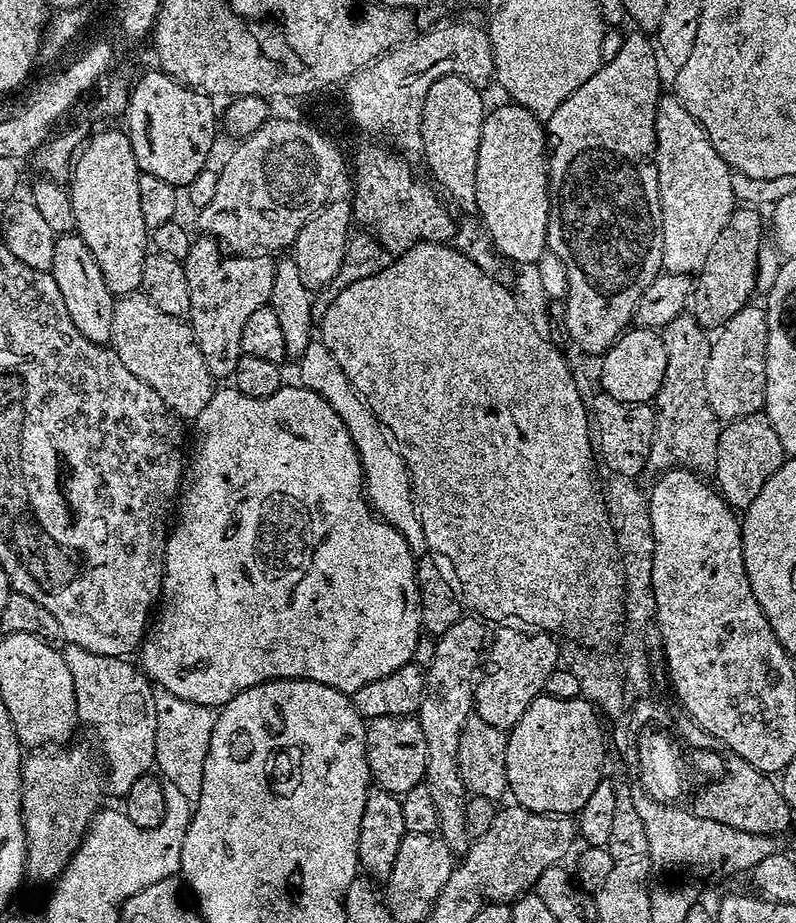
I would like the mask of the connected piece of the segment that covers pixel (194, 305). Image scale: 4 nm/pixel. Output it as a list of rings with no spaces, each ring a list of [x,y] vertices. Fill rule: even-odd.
[[[196,238],[190,254],[182,261],[186,283],[190,285],[190,310],[186,320],[213,378],[231,377],[235,373],[242,355],[242,326],[246,326],[254,310],[271,301],[276,265],[273,257],[268,256],[271,255],[225,254],[217,241]]]

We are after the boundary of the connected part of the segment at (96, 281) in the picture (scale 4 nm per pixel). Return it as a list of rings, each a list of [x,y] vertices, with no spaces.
[[[75,234],[57,235],[51,274],[54,282],[58,282],[62,302],[66,302],[66,311],[70,313],[74,326],[78,326],[90,342],[107,345],[112,339],[110,322],[114,322],[116,300],[106,286],[106,278],[102,278],[102,270],[98,270],[98,262],[94,262],[94,254],[90,254],[90,246]]]

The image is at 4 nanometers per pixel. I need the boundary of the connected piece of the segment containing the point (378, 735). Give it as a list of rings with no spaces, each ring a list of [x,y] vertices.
[[[391,716],[367,721],[366,762],[371,783],[395,796],[405,796],[414,786],[422,784],[426,774],[426,738],[419,719]]]

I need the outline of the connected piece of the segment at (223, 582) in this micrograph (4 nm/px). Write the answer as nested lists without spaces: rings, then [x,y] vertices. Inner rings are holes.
[[[228,386],[228,388],[222,389],[221,392],[220,389],[213,391],[210,402],[206,402],[206,410],[202,410],[202,414],[198,414],[194,418],[194,424],[196,424],[196,445],[193,448],[191,445],[190,448],[191,456],[186,464],[182,491],[178,496],[178,511],[175,513],[174,523],[171,525],[168,541],[166,542],[166,550],[164,551],[164,590],[162,599],[159,601],[158,611],[155,613],[148,631],[144,633],[144,643],[138,649],[138,657],[140,656],[138,664],[144,675],[152,681],[157,689],[177,695],[178,698],[185,699],[186,702],[197,703],[198,706],[211,710],[223,708],[224,705],[230,702],[230,698],[242,694],[242,690],[264,684],[267,680],[313,680],[322,686],[330,686],[334,690],[345,694],[357,692],[362,686],[366,686],[370,682],[378,682],[378,678],[386,678],[386,674],[394,674],[394,670],[412,663],[414,646],[418,642],[420,635],[422,635],[418,576],[416,580],[417,557],[412,555],[410,546],[403,534],[398,530],[394,530],[394,526],[390,526],[385,520],[381,520],[373,512],[371,504],[368,503],[364,491],[364,471],[360,465],[360,455],[350,438],[350,430],[346,430],[342,418],[338,418],[338,414],[334,414],[334,406],[330,406],[330,402],[326,402],[326,398],[314,394],[314,390],[303,386],[295,387],[281,386],[277,392],[270,394],[266,398],[250,398],[246,394],[239,392],[236,387]]]

